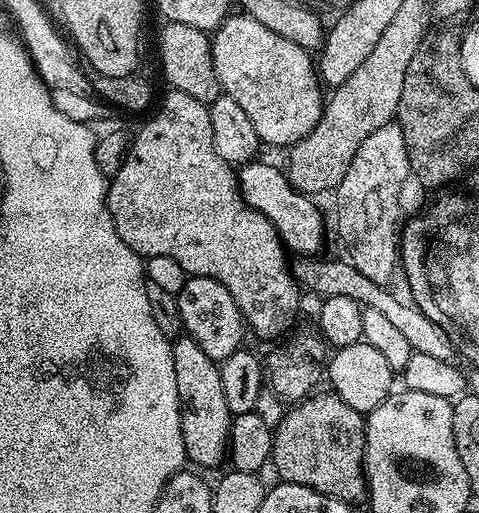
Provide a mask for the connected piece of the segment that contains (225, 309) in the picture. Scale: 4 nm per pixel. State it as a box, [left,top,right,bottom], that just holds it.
[176,275,247,361]

